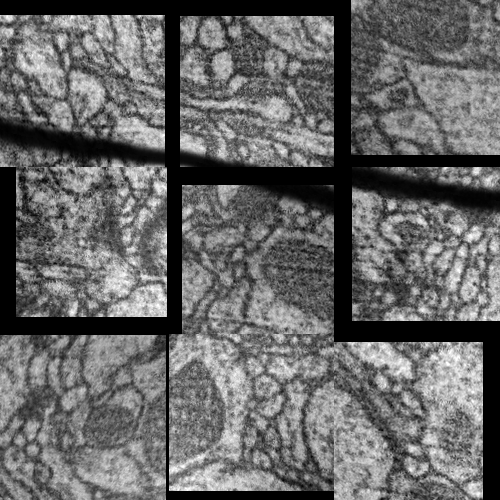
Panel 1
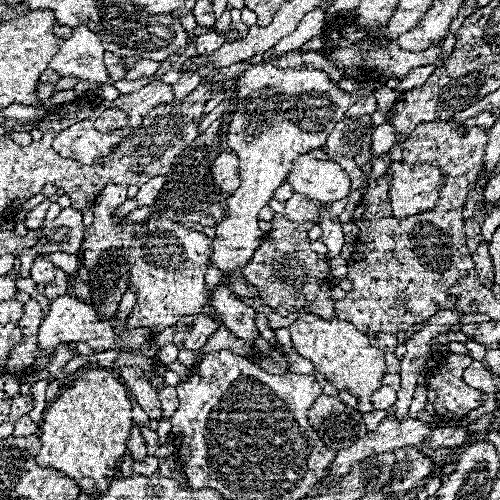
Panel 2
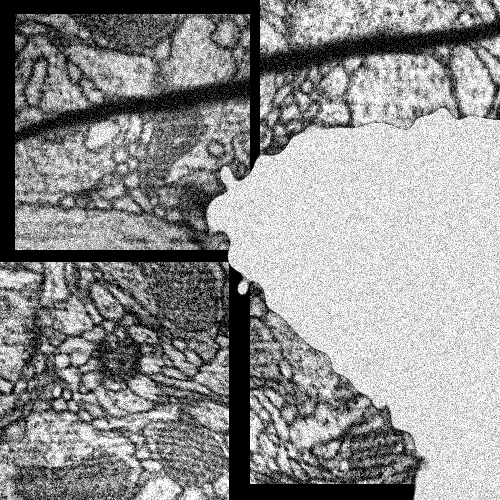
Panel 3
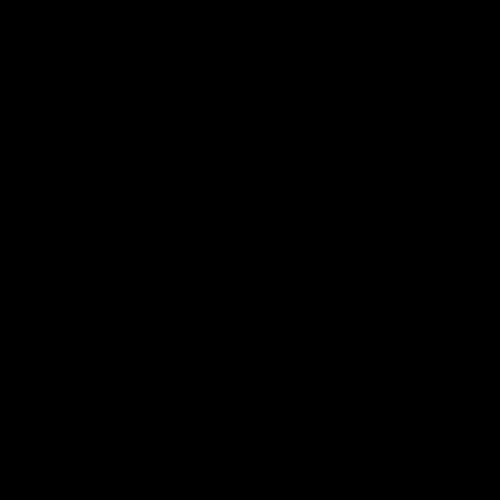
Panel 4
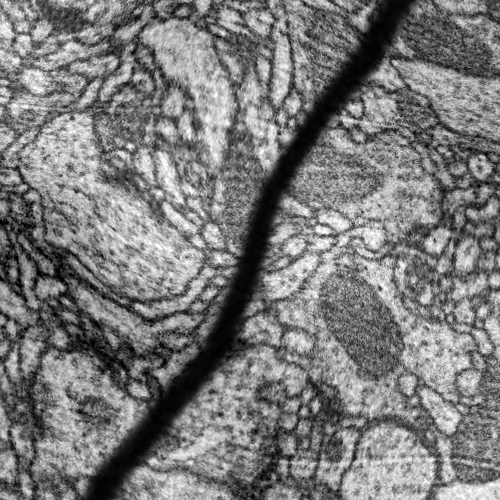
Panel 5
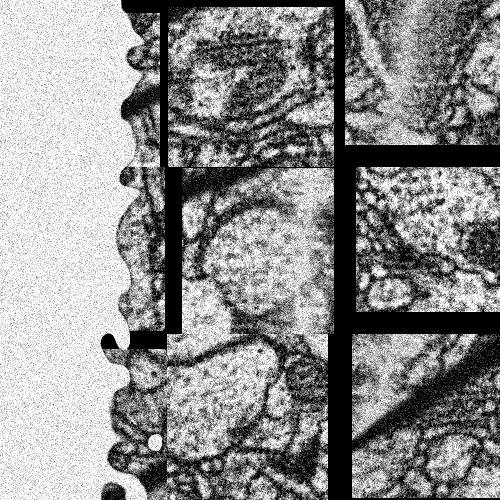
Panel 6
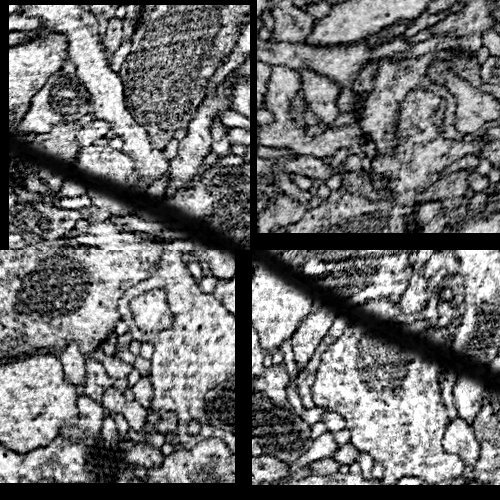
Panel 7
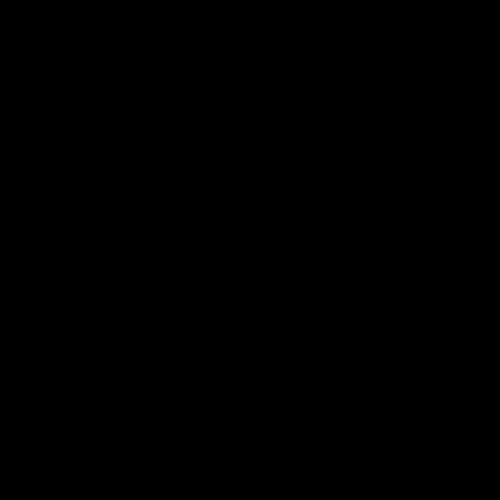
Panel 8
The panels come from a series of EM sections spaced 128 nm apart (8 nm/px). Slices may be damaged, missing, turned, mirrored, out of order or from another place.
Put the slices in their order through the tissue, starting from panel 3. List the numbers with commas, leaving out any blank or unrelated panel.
3, 7, 6, 5, 1, 2

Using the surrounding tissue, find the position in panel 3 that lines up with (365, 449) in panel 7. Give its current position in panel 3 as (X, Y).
(80, 191)

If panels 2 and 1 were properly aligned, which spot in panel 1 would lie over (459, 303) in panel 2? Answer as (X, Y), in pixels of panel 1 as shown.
(27, 266)

